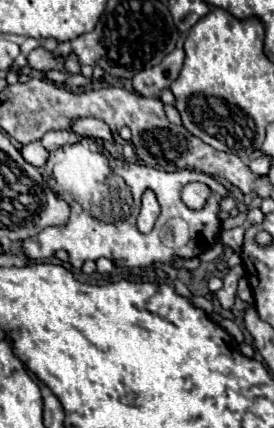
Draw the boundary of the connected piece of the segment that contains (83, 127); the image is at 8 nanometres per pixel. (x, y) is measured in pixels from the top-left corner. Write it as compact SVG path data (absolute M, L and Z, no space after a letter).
M80 118L80 120L74 120L74 132L80 134L80 136L88 136L88 138L94 138L94 140L106 140L106 142L116 142L114 138L114 132L102 122L102 120L96 120L96 118Z

